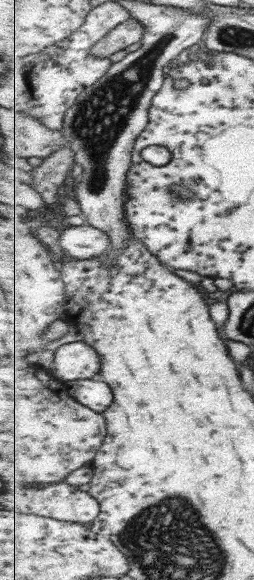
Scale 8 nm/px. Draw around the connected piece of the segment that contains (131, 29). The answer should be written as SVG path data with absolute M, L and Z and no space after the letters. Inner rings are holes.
M131 17L116 29L106 34L91 50L90 55L95 58L108 59L116 52L132 44L141 43L146 28L138 18Z

